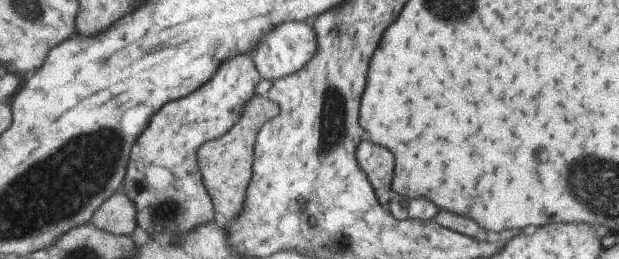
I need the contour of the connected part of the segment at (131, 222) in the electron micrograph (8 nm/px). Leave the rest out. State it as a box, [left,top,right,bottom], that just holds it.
[93,194,139,236]

